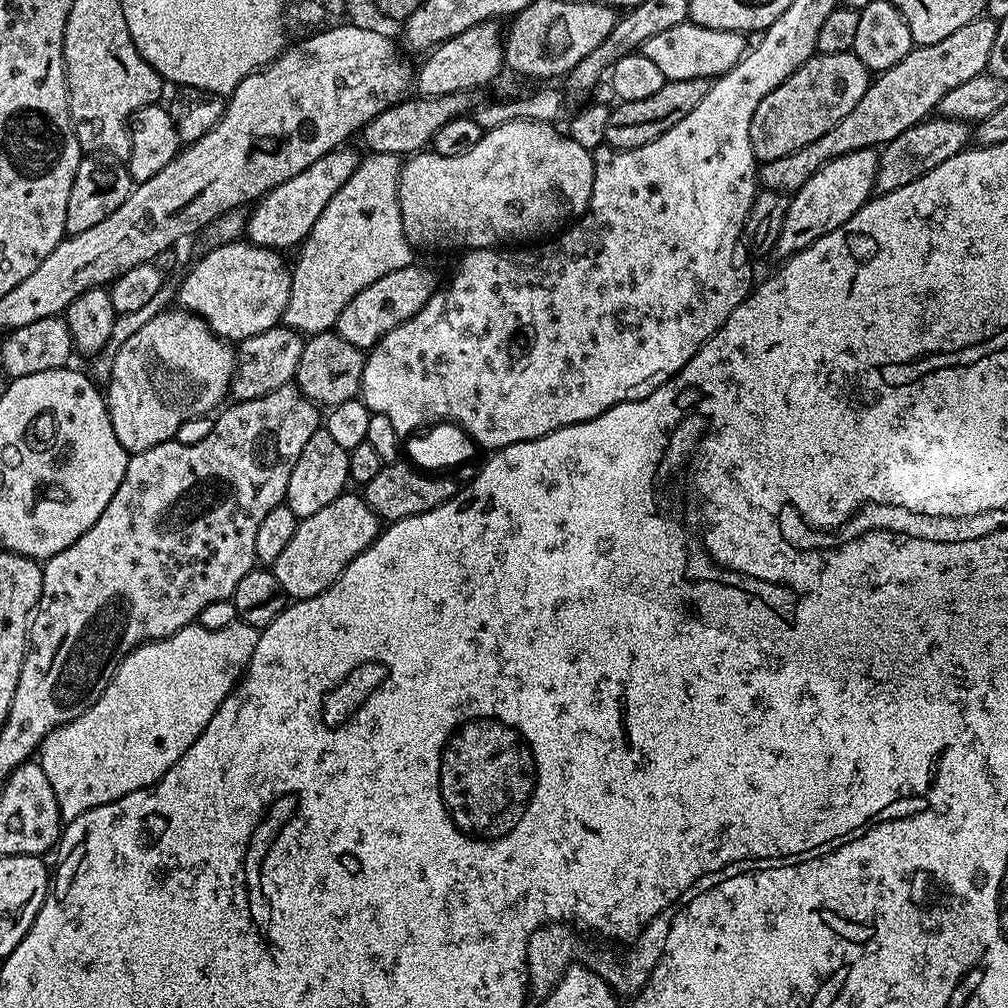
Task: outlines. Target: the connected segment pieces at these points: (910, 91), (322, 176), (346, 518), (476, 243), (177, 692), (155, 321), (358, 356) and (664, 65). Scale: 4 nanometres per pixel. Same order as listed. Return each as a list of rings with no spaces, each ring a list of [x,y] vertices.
[[[991,18],[972,20],[966,26],[962,26],[962,30],[954,30],[954,34],[950,34],[950,38],[942,38],[942,42],[913,47],[912,52],[906,54],[906,58],[902,62],[890,66],[890,70],[879,73],[869,83],[866,94],[862,94],[862,98],[858,98],[858,106],[854,106],[854,110],[850,110],[850,114],[846,114],[846,118],[842,118],[842,122],[838,122],[838,126],[826,130],[826,134],[822,134],[822,138],[814,138],[814,142],[810,142],[810,146],[802,146],[802,150],[794,150],[794,154],[786,154],[786,158],[763,161],[758,168],[759,183],[769,192],[794,193],[802,186],[806,186],[806,182],[810,182],[810,178],[814,178],[814,174],[818,174],[818,170],[822,166],[826,166],[826,162],[830,162],[842,154],[850,154],[854,150],[879,149],[883,145],[889,144],[894,138],[898,138],[898,134],[902,134],[902,130],[910,130],[910,126],[914,126],[919,120],[929,119],[939,109],[942,98],[946,98],[946,94],[950,94],[950,90],[954,90],[954,86],[981,75],[987,69],[990,50],[994,50],[997,27],[997,21]]]
[[[341,146],[318,158],[302,174],[294,174],[294,178],[286,178],[274,190],[260,197],[251,205],[246,216],[246,240],[249,244],[257,244],[259,248],[295,249],[304,243],[304,239],[314,230],[314,222],[318,222],[318,214],[326,210],[326,202],[334,198],[338,190],[346,184],[350,174],[358,170],[362,156],[356,153],[352,146]]]
[[[345,490],[341,496],[334,498],[330,506],[322,506],[318,514],[310,514],[303,517],[297,523],[294,530],[294,538],[278,554],[278,558],[270,565],[270,570],[276,575],[276,581],[280,583],[281,593],[293,601],[314,598],[322,594],[333,582],[346,570],[354,558],[376,541],[382,531],[380,517],[370,510],[363,495]]]
[[[515,120],[506,122],[497,128],[487,129],[484,137],[474,146],[474,150],[466,150],[466,154],[458,154],[458,158],[446,158],[442,154],[431,150],[421,150],[405,159],[400,169],[400,185],[398,186],[398,202],[402,210],[402,226],[406,230],[406,238],[413,249],[420,248],[460,248],[471,250],[474,248],[495,248],[508,246],[511,240],[516,242],[536,242],[541,238],[551,237],[568,227],[577,218],[588,211],[588,203],[592,197],[594,186],[594,156],[591,151],[578,142],[571,140],[563,131],[560,132],[551,123],[543,124],[533,120]]]
[[[193,622],[170,638],[134,649],[118,666],[102,698],[40,744],[38,762],[58,798],[61,821],[76,820],[86,810],[157,784],[240,683],[260,634],[261,629],[243,622],[222,630],[206,630]]]
[[[167,310],[150,319],[146,326],[136,330],[122,344],[113,360],[112,377],[106,384],[108,413],[114,434],[118,434],[118,442],[122,442],[129,454],[150,450],[150,446],[173,439],[179,433],[182,422],[215,413],[229,395],[236,370],[236,355],[229,341],[221,340],[208,329],[206,321],[191,312]]]
[[[335,330],[309,336],[304,341],[302,356],[298,361],[294,379],[295,387],[320,406],[355,400],[360,395],[365,355],[365,349],[350,346],[350,342],[346,342],[346,338],[339,336]]]
[[[685,22],[678,26],[673,26],[671,30],[662,30],[662,34],[654,34],[642,49],[642,54],[662,70],[665,81],[685,80],[686,78],[706,78],[712,80],[719,78],[724,73],[730,71],[736,63],[746,54],[745,33],[734,30],[710,30],[691,22]]]

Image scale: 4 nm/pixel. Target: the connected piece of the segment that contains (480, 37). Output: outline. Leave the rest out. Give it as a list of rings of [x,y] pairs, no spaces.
[[[487,20],[454,38],[444,40],[423,57],[424,65],[414,76],[414,88],[421,97],[441,96],[455,92],[471,93],[472,88],[488,84],[504,68],[502,28],[496,20]]]

